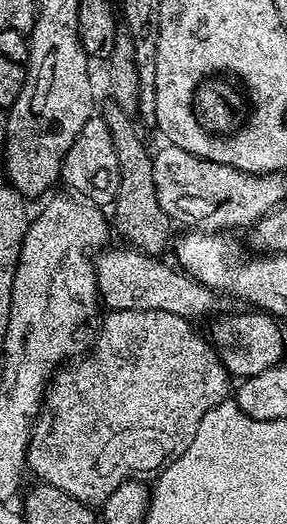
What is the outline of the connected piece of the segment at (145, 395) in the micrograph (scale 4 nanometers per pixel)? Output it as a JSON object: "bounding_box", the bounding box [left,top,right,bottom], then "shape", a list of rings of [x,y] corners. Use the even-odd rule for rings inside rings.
{"bounding_box":[27,309,231,503],"shape":[[[118,309],[106,312],[106,314],[106,317],[101,321],[101,334],[97,337],[97,346],[90,351],[89,357],[82,356],[76,362],[78,365],[74,369],[62,368],[52,378],[43,402],[44,412],[40,414],[35,425],[35,432],[30,436],[27,454],[28,468],[34,469],[41,476],[39,478],[44,484],[54,485],[59,491],[65,492],[73,499],[86,503],[101,503],[123,482],[140,478],[143,475],[140,473],[154,472],[153,474],[156,474],[170,461],[181,457],[183,451],[187,451],[191,439],[195,439],[195,431],[203,417],[207,415],[207,411],[211,411],[216,405],[220,405],[226,400],[225,396],[229,393],[229,381],[231,381],[231,374],[221,361],[221,356],[215,348],[214,342],[209,339],[204,341],[189,326],[192,325],[190,318],[180,317],[174,313],[158,309]]]}

